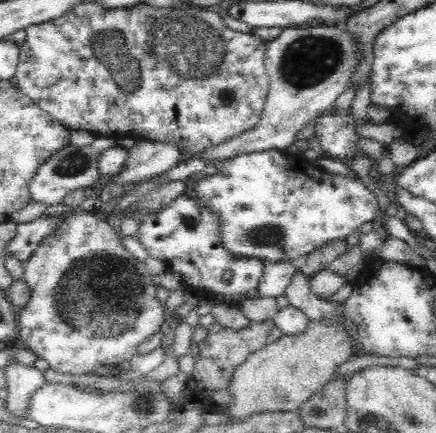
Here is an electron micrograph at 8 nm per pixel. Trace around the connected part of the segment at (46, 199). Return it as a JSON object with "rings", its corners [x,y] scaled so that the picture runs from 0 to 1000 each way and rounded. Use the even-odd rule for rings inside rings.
{"rings":[[[218,316],[209,337],[174,339],[156,335],[128,349],[101,379],[94,379],[73,409],[67,425],[71,462],[96,469],[110,478],[117,473],[138,473],[144,457],[167,439],[188,436],[193,430],[211,430],[227,413],[225,402],[225,360],[243,342],[271,337],[266,319]]]}

